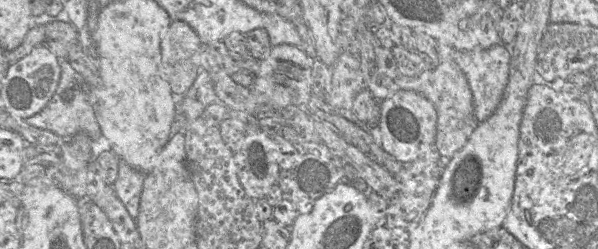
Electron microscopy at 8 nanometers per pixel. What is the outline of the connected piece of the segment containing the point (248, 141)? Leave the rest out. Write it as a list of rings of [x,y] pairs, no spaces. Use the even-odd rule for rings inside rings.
[[[262,130],[246,134],[242,146],[234,152],[234,161],[240,183],[248,197],[253,200],[266,198],[271,187],[278,184],[281,168],[276,162],[274,140]]]

